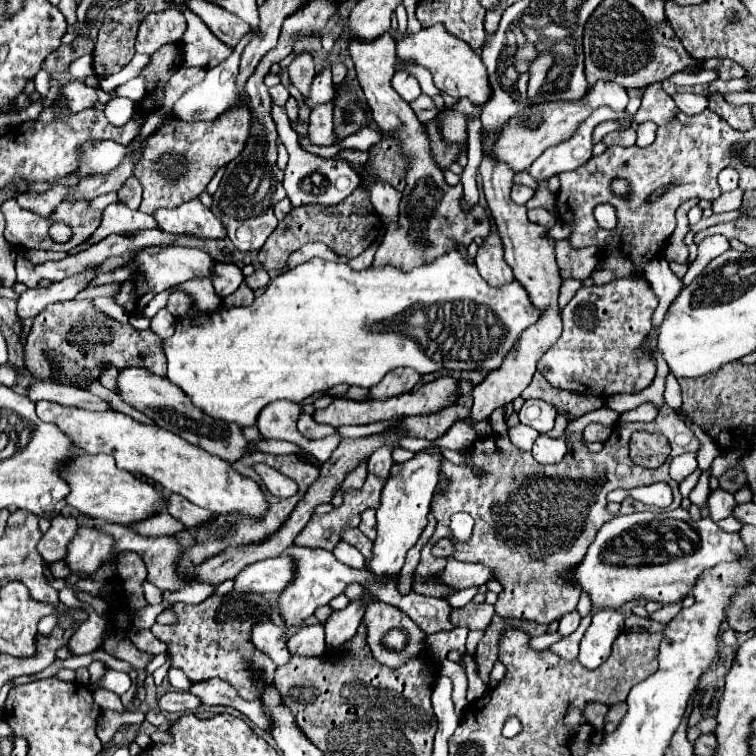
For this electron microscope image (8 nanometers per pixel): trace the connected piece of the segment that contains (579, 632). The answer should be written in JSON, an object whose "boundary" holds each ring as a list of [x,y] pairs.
{"boundary":[[[589,613],[586,617],[582,618],[579,627],[570,636],[554,643],[549,649],[562,658],[568,660],[575,659],[579,652],[581,639],[583,638],[588,626],[590,626],[591,621],[592,614]]]}

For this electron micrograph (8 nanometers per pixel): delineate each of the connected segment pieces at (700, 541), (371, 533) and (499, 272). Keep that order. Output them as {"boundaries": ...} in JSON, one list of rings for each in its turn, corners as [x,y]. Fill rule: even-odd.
{"boundaries":[[[[682,508],[628,516],[618,514],[598,530],[582,562],[568,572],[562,572],[562,578],[572,586],[578,586],[580,592],[588,594],[594,610],[618,610],[632,600],[672,604],[680,602],[692,590],[692,582],[696,582],[698,574],[702,574],[706,568],[724,560],[740,558],[740,554],[744,554],[744,544],[740,544],[738,534],[720,530],[710,516],[692,520],[692,516]],[[648,536],[656,538],[650,538],[650,542]],[[668,542],[674,542],[678,550],[666,552]],[[652,548],[656,548],[656,554]]],[[[368,508],[368,510],[364,510],[364,514],[360,516],[362,520],[360,520],[360,530],[370,538],[370,540],[374,540],[376,538],[376,510],[374,508]]],[[[492,230],[492,234],[484,240],[474,262],[476,262],[478,272],[482,274],[482,278],[486,278],[490,286],[504,286],[514,280],[512,268],[504,260],[502,240],[496,230]]]]}

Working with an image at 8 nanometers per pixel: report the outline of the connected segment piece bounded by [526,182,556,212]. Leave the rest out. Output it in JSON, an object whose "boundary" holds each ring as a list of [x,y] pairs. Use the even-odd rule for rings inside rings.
{"boundary":[[[538,182],[538,190],[536,190],[536,194],[526,202],[526,208],[528,208],[528,210],[532,210],[532,208],[544,208],[544,210],[552,212],[552,210],[554,210],[554,202],[556,202],[556,198],[554,198],[554,194],[548,190],[548,184],[546,184],[546,182]]]}

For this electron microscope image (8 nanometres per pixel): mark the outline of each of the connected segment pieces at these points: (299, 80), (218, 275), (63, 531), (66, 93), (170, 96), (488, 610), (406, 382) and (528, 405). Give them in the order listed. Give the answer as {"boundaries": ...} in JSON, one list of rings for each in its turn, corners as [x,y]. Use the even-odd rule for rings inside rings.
{"boundaries":[[[[308,52],[296,56],[292,60],[292,64],[288,66],[288,72],[290,72],[290,80],[292,84],[296,86],[296,90],[308,98],[310,94],[310,88],[312,88],[312,82],[314,82],[314,76],[316,76],[316,70],[314,70],[314,60]]],[[[214,262],[214,270],[212,270],[212,284],[218,296],[228,296],[232,292],[238,290],[238,286],[242,284],[244,274],[240,270],[238,264],[234,262]]],[[[58,514],[50,520],[50,528],[38,546],[40,554],[46,558],[48,564],[66,558],[66,548],[68,548],[72,536],[76,534],[76,530],[78,530],[78,518],[76,516]]],[[[68,82],[62,90],[60,96],[66,98],[66,106],[68,110],[84,110],[84,108],[92,108],[98,102],[98,86],[86,86],[84,82]]],[[[180,68],[180,70],[176,70],[176,74],[172,74],[170,80],[166,82],[162,108],[172,108],[174,102],[180,100],[188,88],[200,84],[204,78],[206,78],[204,68]]],[[[470,600],[464,608],[450,610],[450,622],[454,626],[466,626],[468,630],[486,630],[492,622],[492,616],[494,616],[494,606],[490,606],[488,602],[476,606],[474,600]]],[[[392,368],[374,388],[370,388],[370,398],[374,400],[386,400],[404,392],[410,392],[416,382],[420,380],[420,374],[408,368]]],[[[526,400],[520,410],[520,422],[532,426],[540,434],[546,434],[552,430],[554,418],[556,418],[556,414],[554,414],[552,406],[544,400]]]]}

